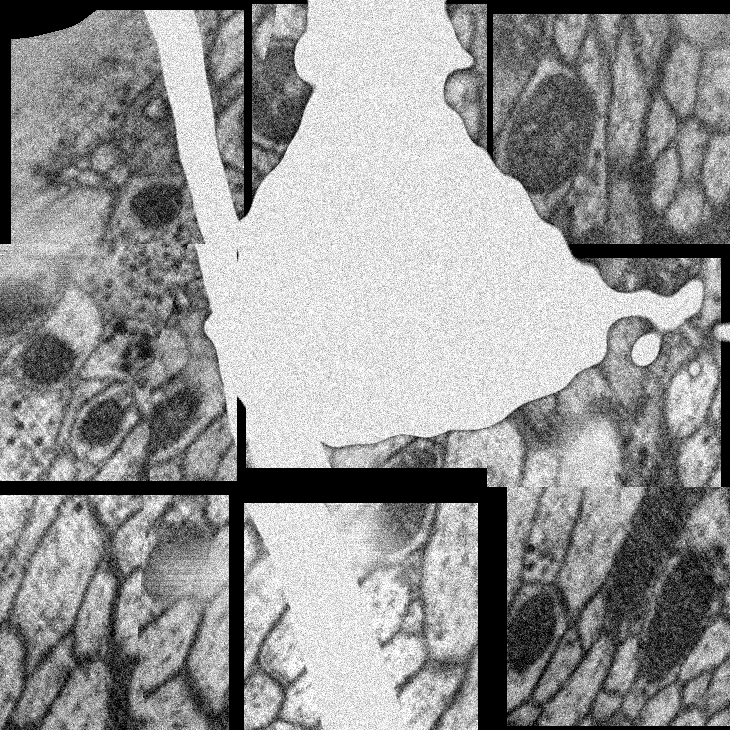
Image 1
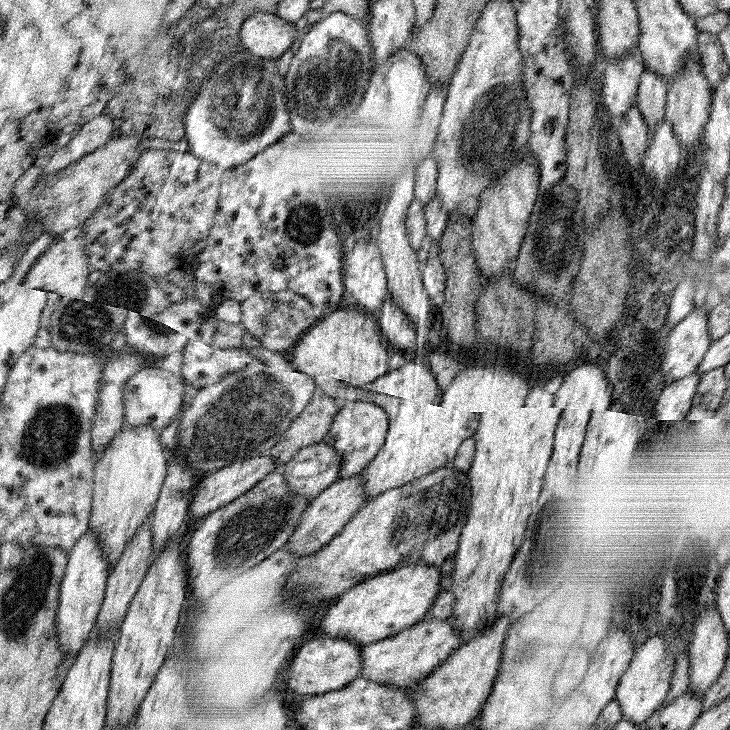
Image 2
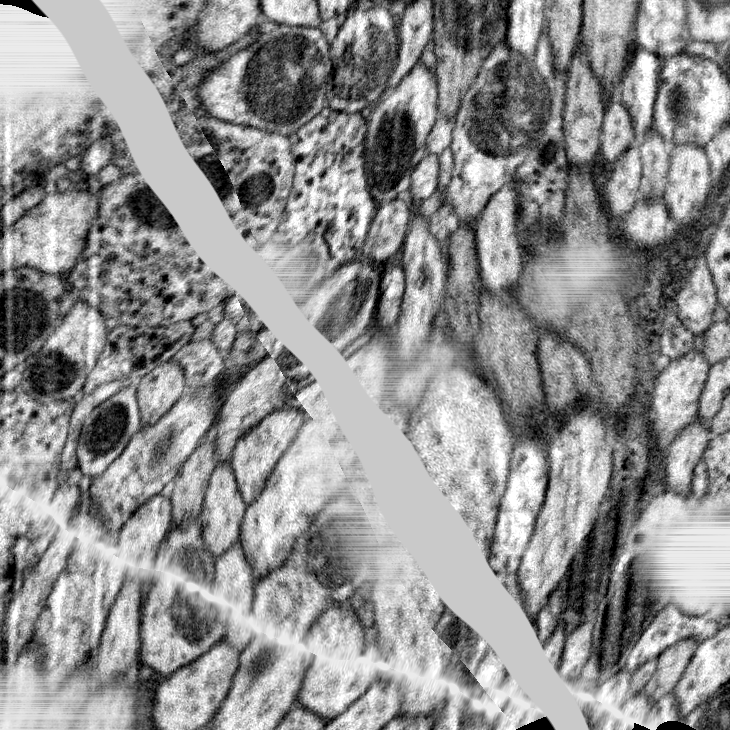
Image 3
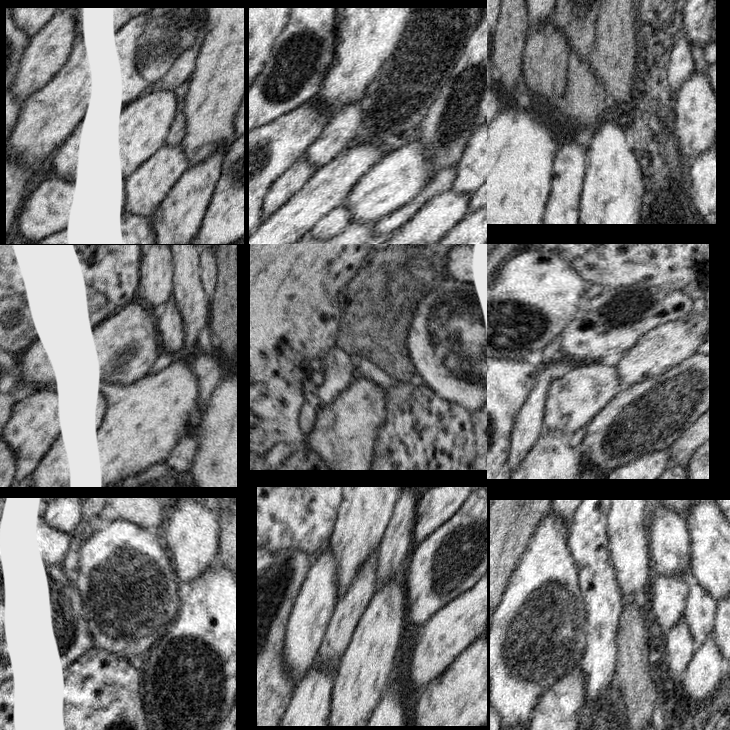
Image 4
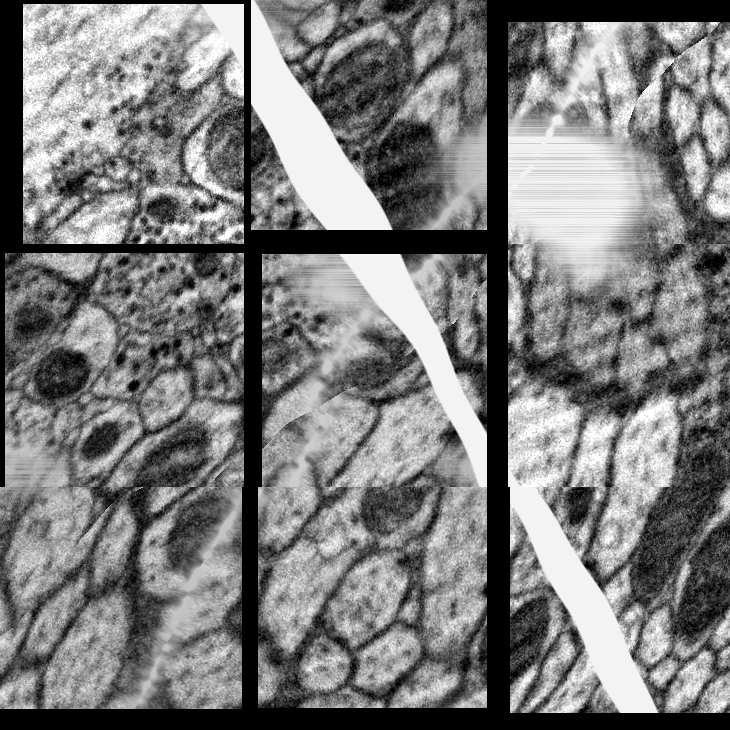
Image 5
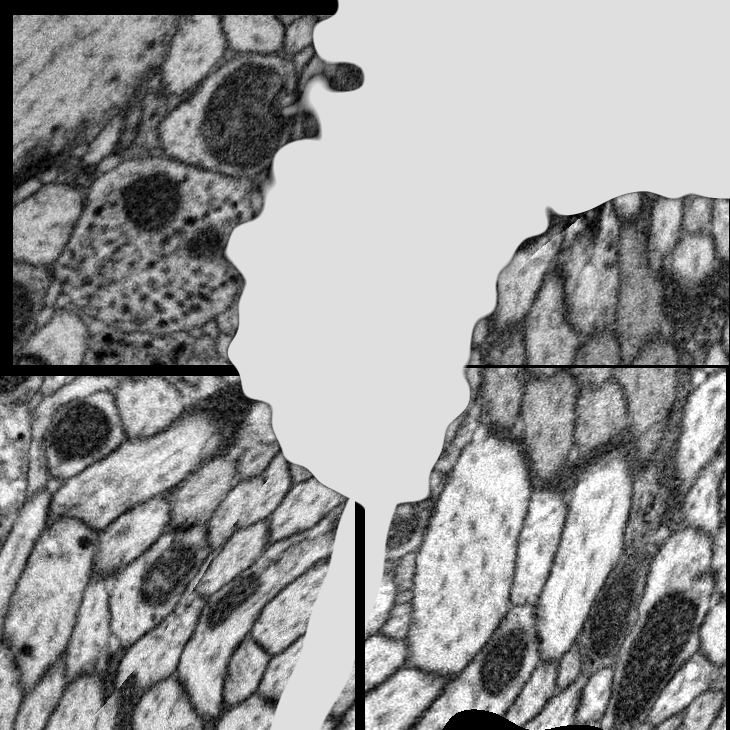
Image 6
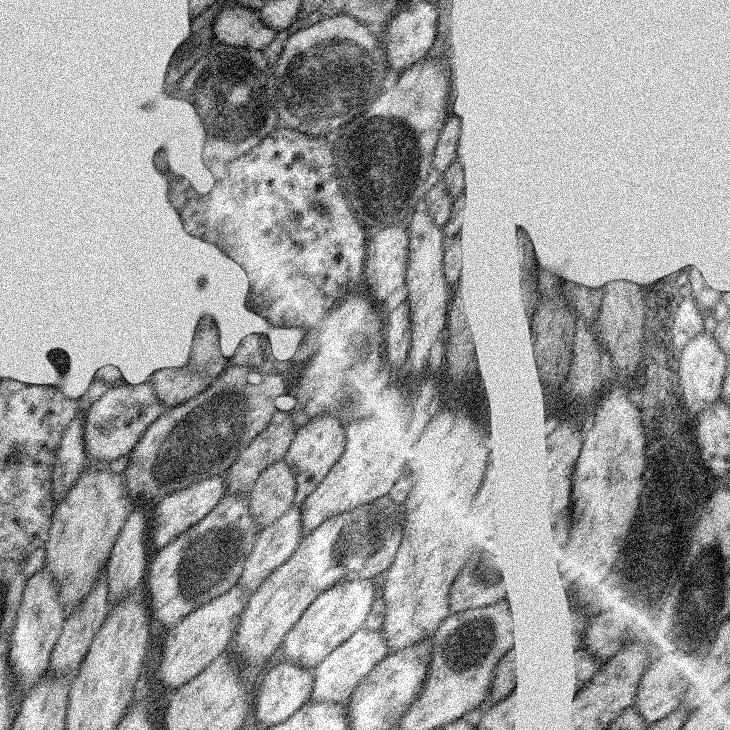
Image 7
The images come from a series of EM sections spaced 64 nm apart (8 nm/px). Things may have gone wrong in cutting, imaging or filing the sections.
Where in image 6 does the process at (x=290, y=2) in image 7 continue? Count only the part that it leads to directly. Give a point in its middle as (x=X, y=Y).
(x=303, y=33)

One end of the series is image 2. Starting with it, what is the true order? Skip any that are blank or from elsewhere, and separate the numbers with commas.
2, 4, 7, 5, 1, 3, 6

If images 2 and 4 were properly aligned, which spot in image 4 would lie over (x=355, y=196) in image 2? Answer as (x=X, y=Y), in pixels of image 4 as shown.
(x=184, y=706)

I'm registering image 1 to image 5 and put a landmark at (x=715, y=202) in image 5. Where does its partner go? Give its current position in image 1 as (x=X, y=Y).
(x=678, y=204)

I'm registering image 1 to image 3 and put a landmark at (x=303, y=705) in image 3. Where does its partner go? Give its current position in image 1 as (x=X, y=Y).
(x=261, y=669)

